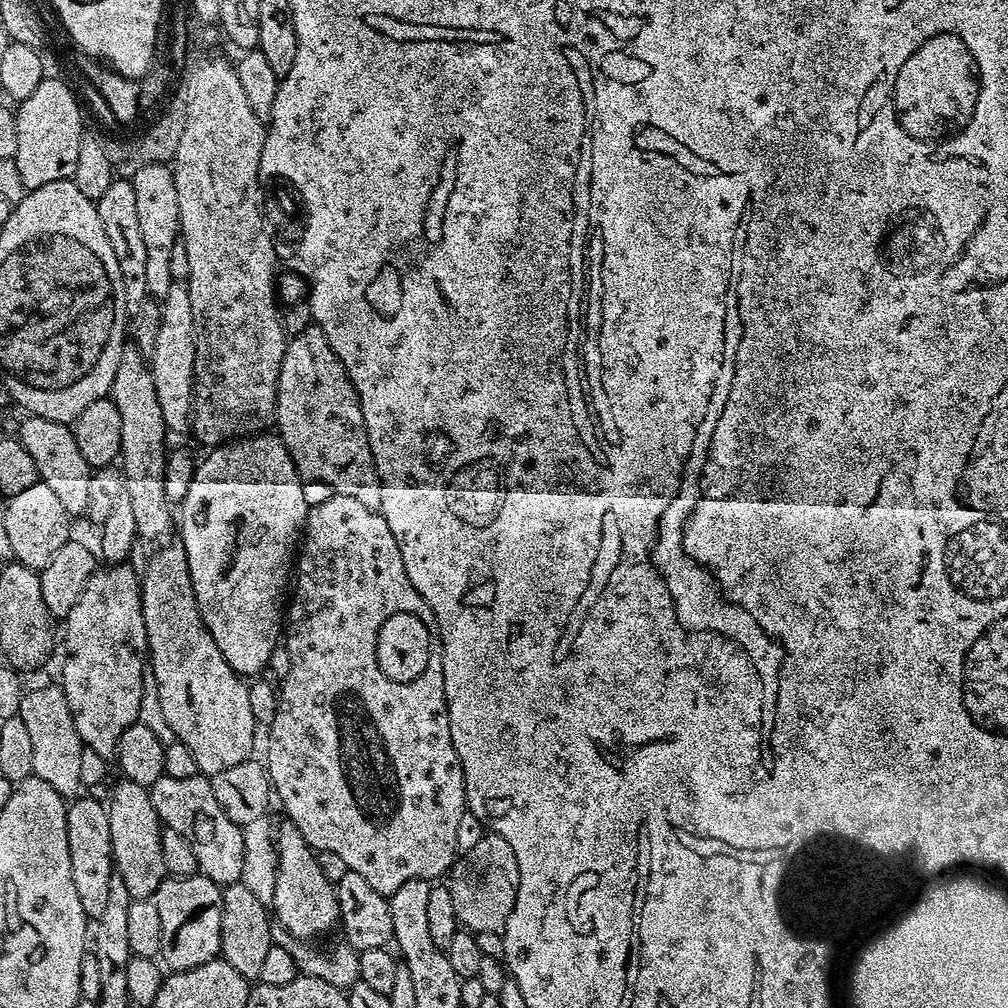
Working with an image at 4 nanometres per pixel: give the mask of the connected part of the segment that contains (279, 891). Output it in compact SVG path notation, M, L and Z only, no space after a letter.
M284 822L274 832L276 841L276 881L272 895L271 911L274 920L293 940L315 941L315 936L324 936L337 927L340 919L336 889L322 874L316 861L316 852L302 838L298 826Z

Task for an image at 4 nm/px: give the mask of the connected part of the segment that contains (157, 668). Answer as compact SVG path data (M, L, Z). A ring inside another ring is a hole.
M167 544L163 545L165 548L161 552L153 554L148 569L143 569L140 586L142 614L148 635L150 676L158 682L158 702L162 702L162 714L166 722L170 722L170 730L174 730L177 741L185 744L190 754L194 754L200 773L211 778L222 770L230 770L230 766L238 766L238 762L253 755L252 743L256 740L258 725L254 713L250 711L248 684L236 675L226 658L222 658L222 650L214 646L214 638L200 617L183 544Z

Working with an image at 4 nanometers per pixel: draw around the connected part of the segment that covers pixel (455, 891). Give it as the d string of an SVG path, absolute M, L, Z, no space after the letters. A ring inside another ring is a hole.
M485 834L478 846L461 855L450 869L452 881L447 881L450 898L454 898L454 914L467 931L503 933L506 922L514 910L520 875L518 858L510 850L510 842L495 834Z

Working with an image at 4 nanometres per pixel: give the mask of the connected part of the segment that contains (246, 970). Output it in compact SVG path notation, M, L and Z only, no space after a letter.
M242 882L227 885L223 893L220 956L250 982L259 981L268 964L268 955L274 949L274 924L270 919L269 909L258 902L257 896Z

